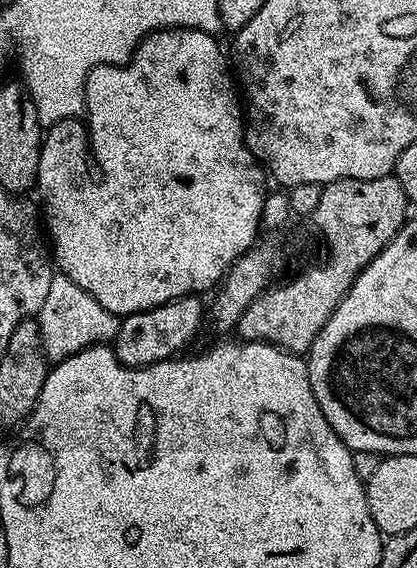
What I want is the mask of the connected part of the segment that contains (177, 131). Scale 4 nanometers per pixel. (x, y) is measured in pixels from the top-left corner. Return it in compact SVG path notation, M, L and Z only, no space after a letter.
M173 28L171 30L155 30L153 34L143 38L139 46L136 47L131 58L122 66L95 66L90 73L84 85L84 110L88 114L88 123L83 126L80 120L69 120L66 122L56 122L54 125L47 127L46 133L43 135L40 143L40 159L38 160L38 176L36 177L36 186L40 190L39 201L42 203L42 222L46 227L47 237L50 239L50 250L54 255L55 265L58 267L59 273L66 275L70 280L74 280L74 284L78 284L78 288L88 290L90 296L94 296L94 300L98 300L98 304L102 304L102 308L106 308L109 312L117 316L127 316L129 314L137 314L143 310L149 310L155 306L165 306L171 302L173 298L187 298L189 296L199 295L199 290L211 291L228 273L228 269L235 264L236 259L240 258L252 249L257 241L256 233L262 230L262 219L264 216L264 200L266 197L266 189L264 190L265 171L262 169L256 157L250 152L250 148L244 142L244 123L242 121L242 102L238 97L238 86L234 81L233 71L230 69L229 59L220 51L220 46L216 43L217 39L213 35L207 34L204 30L186 30L183 28Z

